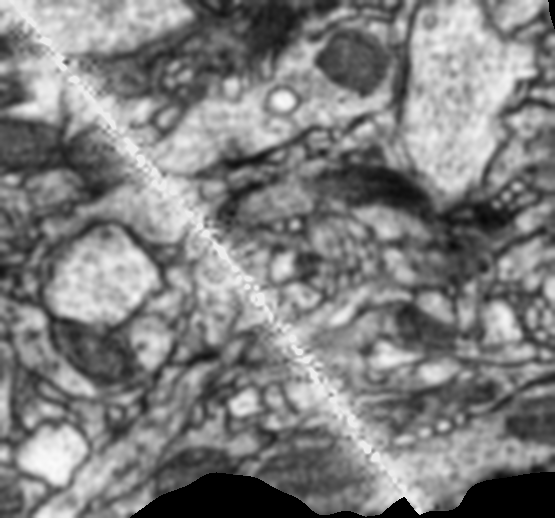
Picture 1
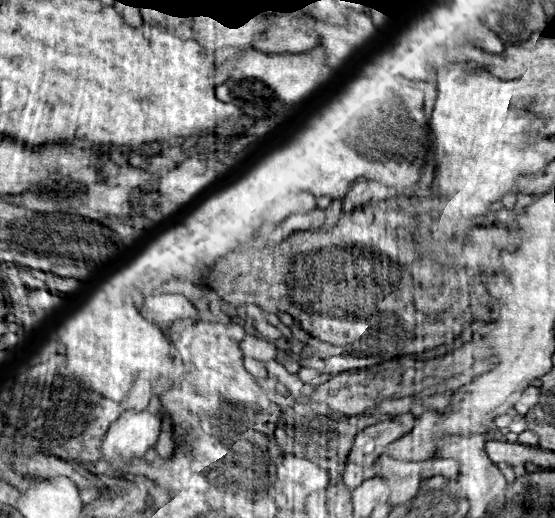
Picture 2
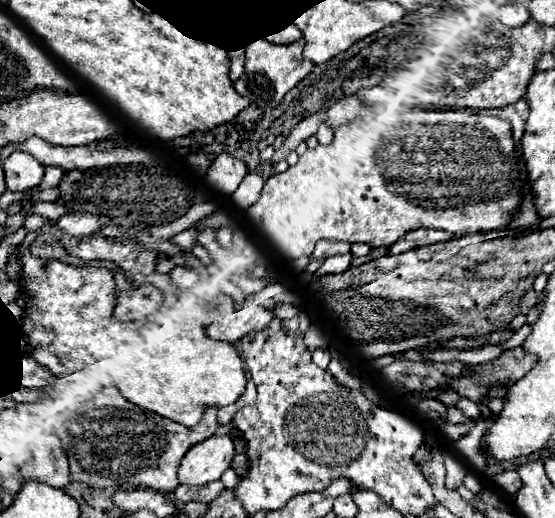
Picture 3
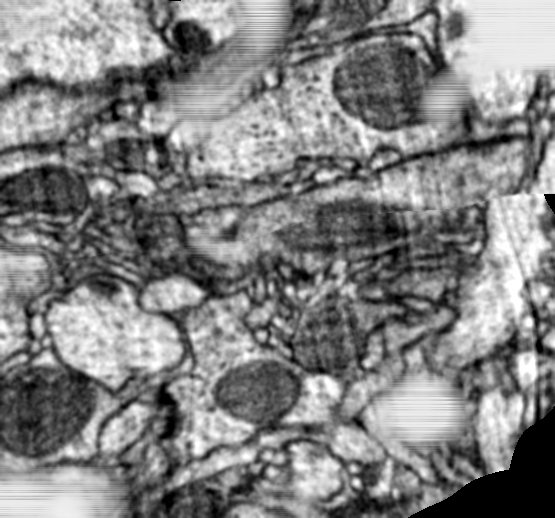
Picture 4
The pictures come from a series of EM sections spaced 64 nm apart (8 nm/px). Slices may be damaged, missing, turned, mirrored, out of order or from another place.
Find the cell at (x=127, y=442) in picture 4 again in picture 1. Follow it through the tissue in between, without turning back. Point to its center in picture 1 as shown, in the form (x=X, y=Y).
(x=150, y=338)

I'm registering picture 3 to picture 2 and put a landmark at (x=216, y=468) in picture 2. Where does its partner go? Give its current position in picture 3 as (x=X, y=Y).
(x=311, y=441)

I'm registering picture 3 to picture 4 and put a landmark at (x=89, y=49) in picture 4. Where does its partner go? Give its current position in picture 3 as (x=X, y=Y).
(x=152, y=102)

